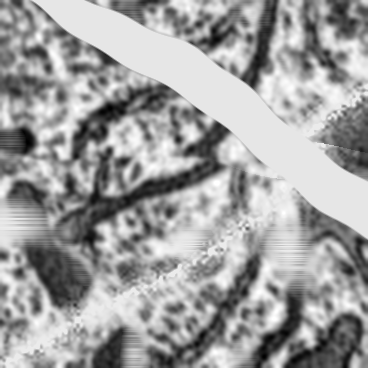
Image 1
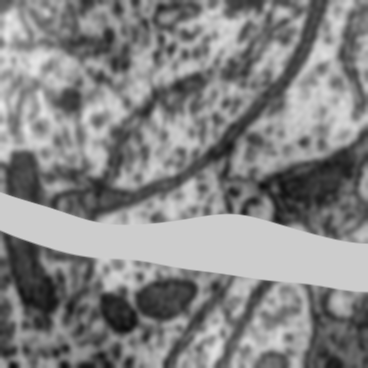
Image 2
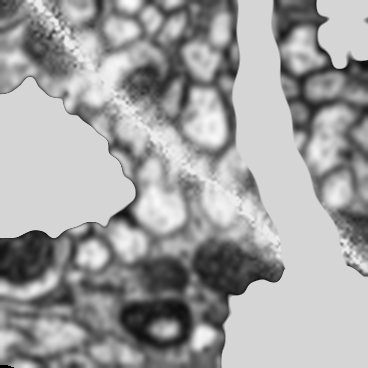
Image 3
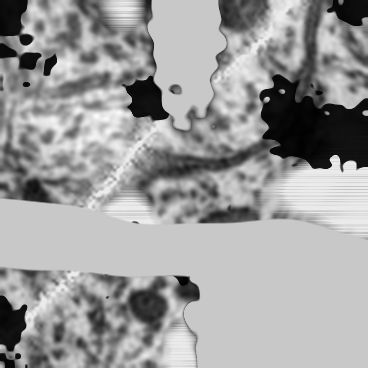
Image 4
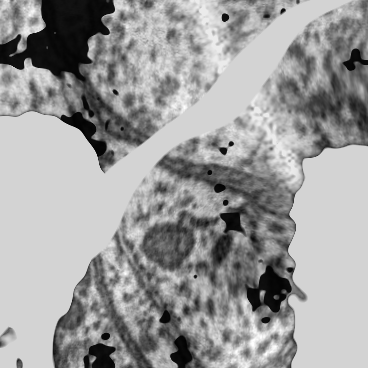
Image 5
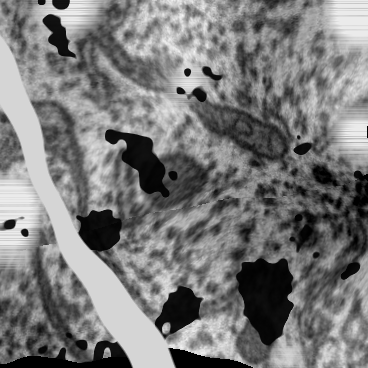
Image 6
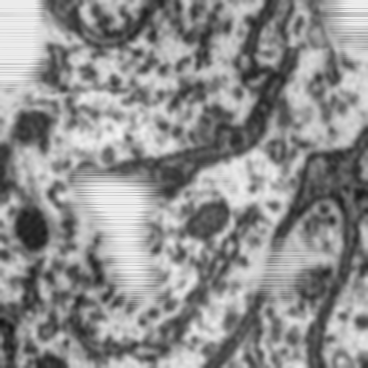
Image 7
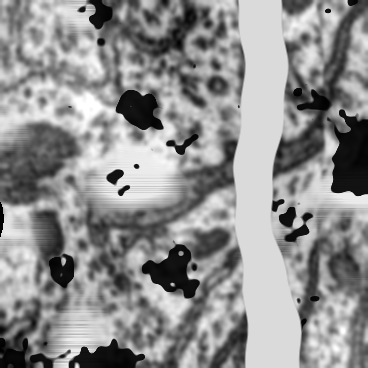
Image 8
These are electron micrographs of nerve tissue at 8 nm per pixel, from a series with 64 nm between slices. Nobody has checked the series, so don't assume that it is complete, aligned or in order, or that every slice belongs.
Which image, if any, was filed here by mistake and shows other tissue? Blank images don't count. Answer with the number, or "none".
3

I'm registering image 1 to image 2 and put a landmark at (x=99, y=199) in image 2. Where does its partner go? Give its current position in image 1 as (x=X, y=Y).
(x=98, y=213)

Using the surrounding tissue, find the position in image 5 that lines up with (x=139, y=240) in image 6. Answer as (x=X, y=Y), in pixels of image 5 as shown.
(x=187, y=272)

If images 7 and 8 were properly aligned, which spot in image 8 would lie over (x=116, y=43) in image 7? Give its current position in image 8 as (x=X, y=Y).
(x=161, y=47)

